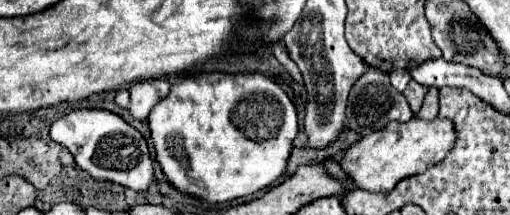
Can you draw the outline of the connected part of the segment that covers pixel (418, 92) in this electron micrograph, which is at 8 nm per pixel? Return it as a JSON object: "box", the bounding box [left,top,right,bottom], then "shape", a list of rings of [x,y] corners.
{"box":[404,80,430,112],"shape":[[[412,80],[412,82],[406,86],[404,96],[406,96],[406,100],[408,100],[408,104],[410,104],[410,108],[412,108],[414,112],[418,112],[418,110],[420,110],[420,106],[422,106],[422,102],[424,102],[424,98],[426,98],[428,90],[430,90],[428,86],[418,84],[416,80]]]}

